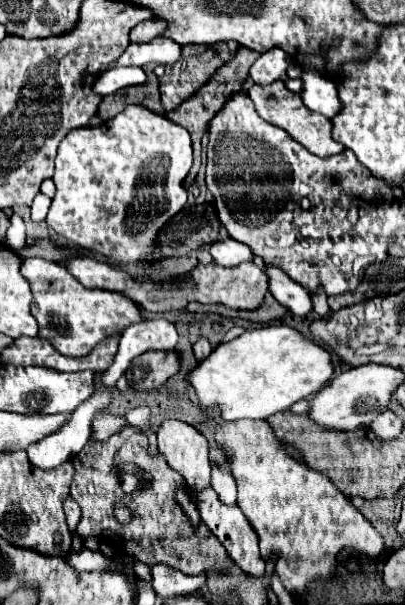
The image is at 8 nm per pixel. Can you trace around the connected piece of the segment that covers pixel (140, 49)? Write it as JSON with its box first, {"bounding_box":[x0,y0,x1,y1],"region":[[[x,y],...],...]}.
{"bounding_box":[115,37,181,67],"region":[[[157,37],[155,41],[149,43],[131,43],[115,65],[133,65],[133,67],[143,67],[147,63],[167,65],[175,63],[179,57],[181,57],[181,45],[175,45],[175,41],[171,39]]]}

